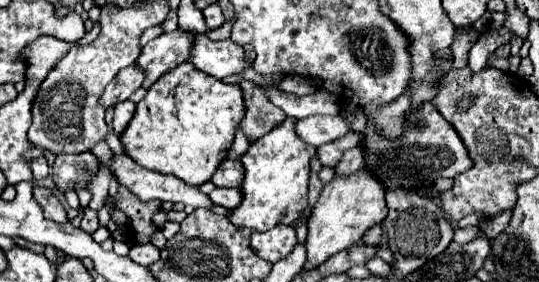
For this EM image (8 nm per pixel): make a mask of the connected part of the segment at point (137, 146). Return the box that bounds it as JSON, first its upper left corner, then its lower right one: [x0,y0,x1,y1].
[120,62,244,186]

